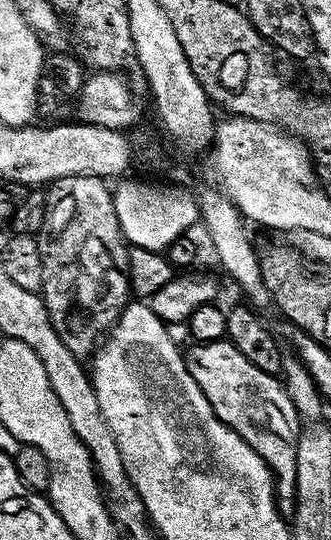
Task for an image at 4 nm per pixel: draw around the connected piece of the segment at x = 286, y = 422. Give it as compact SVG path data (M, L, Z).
M229 340L191 345L184 357L192 380L200 384L200 392L208 396L208 404L212 404L218 419L231 426L266 461L266 467L274 474L279 510L283 515L293 515L300 415L285 385L275 375L246 360Z

